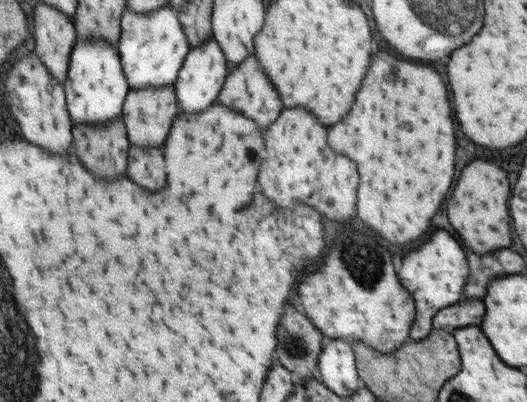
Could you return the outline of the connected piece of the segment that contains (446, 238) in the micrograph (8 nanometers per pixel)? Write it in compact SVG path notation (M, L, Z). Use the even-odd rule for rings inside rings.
M440 229L430 235L428 241L422 243L418 249L404 255L400 271L401 282L406 283L406 287L414 291L414 299L418 299L418 323L414 323L414 335L410 337L414 341L428 338L434 328L432 320L436 312L466 299L464 289L469 275L464 251L448 231Z

